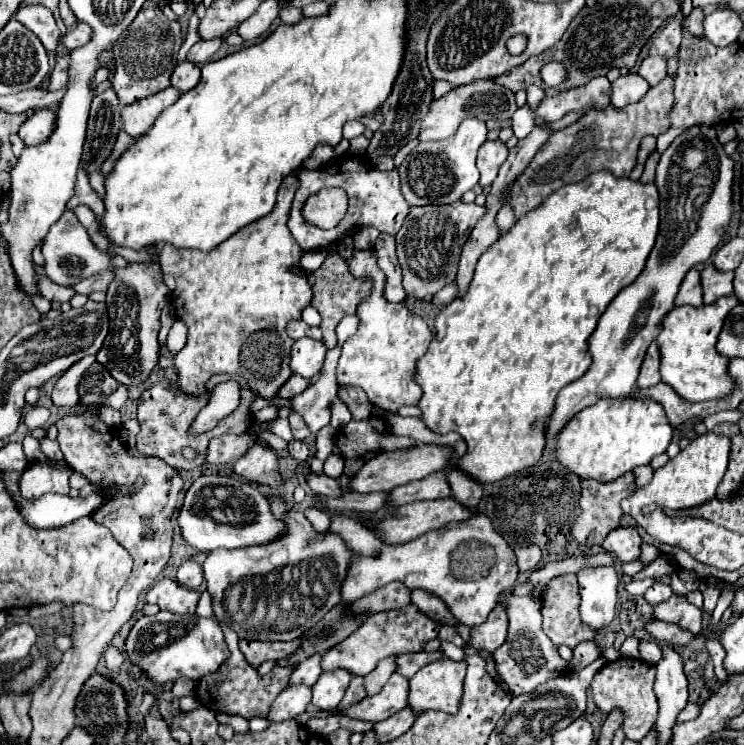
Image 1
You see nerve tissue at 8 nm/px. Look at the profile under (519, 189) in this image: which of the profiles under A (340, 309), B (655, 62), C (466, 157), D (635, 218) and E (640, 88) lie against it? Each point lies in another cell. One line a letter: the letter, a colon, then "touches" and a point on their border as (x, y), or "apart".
A: apart
B: touches (659, 80)
C: apart
D: touches (572, 183)
E: touches (631, 103)

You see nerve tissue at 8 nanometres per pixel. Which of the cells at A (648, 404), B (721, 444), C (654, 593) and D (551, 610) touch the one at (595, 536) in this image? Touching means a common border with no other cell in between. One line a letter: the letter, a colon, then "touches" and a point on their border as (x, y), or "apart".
A: touches (608, 481)
B: touches (625, 498)
C: apart
D: apart

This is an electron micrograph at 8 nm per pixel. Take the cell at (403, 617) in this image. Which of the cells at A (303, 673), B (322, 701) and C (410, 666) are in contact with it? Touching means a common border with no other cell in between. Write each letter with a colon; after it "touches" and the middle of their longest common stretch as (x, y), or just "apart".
A: touches (321, 664)
B: touches (340, 668)
C: touches (409, 653)

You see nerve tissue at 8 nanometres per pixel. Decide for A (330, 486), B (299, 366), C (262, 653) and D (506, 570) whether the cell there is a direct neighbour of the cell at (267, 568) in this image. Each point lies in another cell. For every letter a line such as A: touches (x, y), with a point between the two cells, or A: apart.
A: apart
B: apart
C: touches (270, 641)
D: touches (352, 559)

